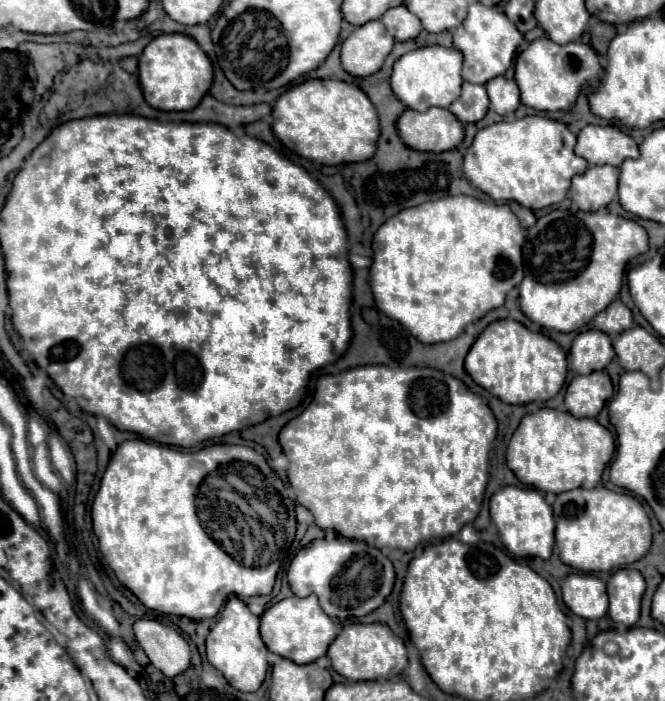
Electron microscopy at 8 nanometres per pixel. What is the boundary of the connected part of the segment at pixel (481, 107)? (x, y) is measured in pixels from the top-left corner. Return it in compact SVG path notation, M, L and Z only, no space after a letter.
M464 82L462 84L462 94L460 98L450 106L450 112L462 122L462 124L468 124L468 122L478 122L484 118L486 110L488 110L488 94L486 94L486 88L484 86L478 86L478 84L470 84L470 82Z

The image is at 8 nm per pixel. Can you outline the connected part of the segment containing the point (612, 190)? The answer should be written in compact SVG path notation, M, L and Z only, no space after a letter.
M590 166L584 174L572 178L572 186L568 190L570 198L584 212L596 212L602 206L608 206L618 192L618 168L606 166Z

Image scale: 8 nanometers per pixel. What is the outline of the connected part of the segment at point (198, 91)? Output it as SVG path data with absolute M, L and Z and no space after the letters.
M186 34L156 36L138 58L138 76L146 102L164 112L194 110L212 86L212 64L194 38Z

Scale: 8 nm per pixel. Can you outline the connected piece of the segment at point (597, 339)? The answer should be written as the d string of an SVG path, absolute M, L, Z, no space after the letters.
M596 328L580 332L567 353L568 368L576 374L604 370L612 358L614 348L610 338Z

